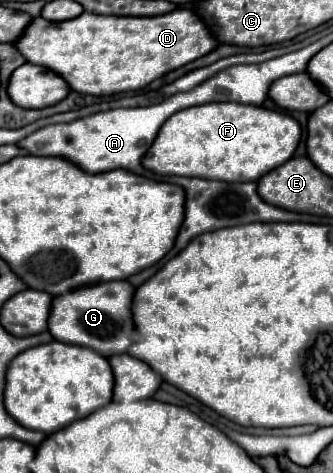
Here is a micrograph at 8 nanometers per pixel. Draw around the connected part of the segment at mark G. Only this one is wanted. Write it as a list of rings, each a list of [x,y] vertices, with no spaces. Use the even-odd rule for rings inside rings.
[[[127,280],[83,286],[79,290],[61,294],[51,306],[49,332],[59,342],[87,346],[105,358],[113,354],[125,354],[135,340],[135,322],[131,312],[133,294],[135,286]]]

